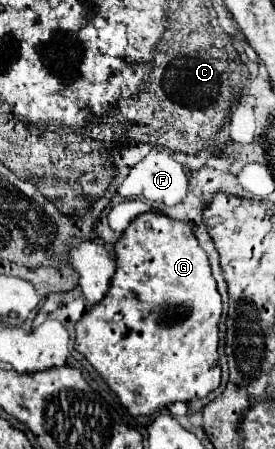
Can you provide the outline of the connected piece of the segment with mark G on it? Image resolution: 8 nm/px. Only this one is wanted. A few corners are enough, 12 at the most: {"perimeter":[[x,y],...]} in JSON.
{"perimeter":[[136,216],[76,350],[132,416],[220,384],[186,222]]}

